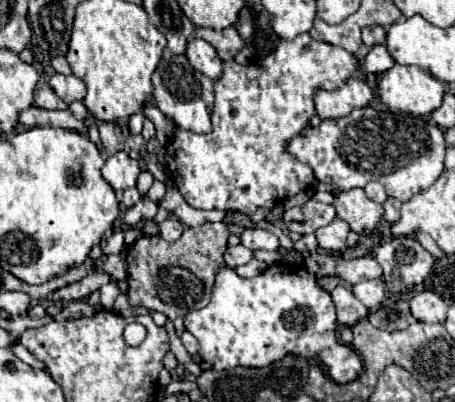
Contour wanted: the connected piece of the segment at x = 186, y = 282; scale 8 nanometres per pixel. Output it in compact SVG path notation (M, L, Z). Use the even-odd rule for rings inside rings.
M205 223L201 227L189 227L175 243L157 237L139 237L127 249L127 283L129 303L151 311L165 313L175 321L189 311L201 309L209 303L215 273L223 265L223 253L227 249L229 229L225 223Z

